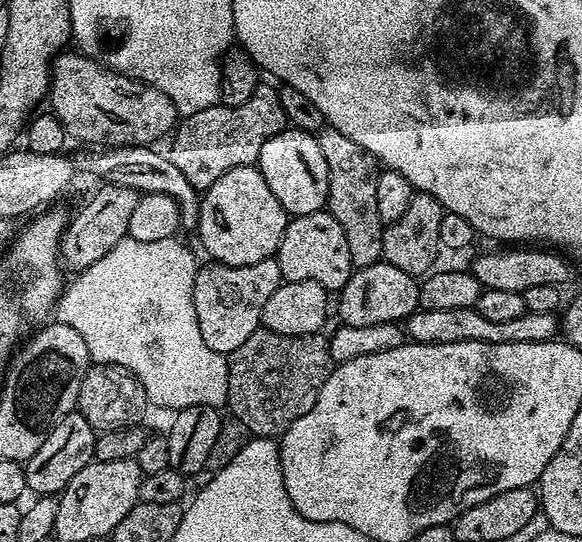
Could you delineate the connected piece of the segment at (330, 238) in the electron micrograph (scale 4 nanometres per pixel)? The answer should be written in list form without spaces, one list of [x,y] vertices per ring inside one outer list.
[[[328,209],[290,217],[275,257],[284,281],[315,280],[315,284],[323,284],[330,292],[343,289],[355,269],[347,248],[347,236],[343,236],[339,220],[335,220]]]

